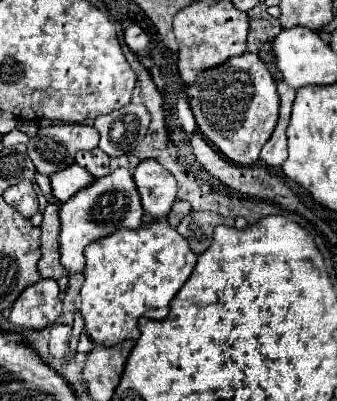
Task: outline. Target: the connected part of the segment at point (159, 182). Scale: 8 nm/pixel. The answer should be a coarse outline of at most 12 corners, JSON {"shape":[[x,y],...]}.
{"shape":[[155,159],[133,179],[143,209],[165,217],[177,195],[175,177]]}

